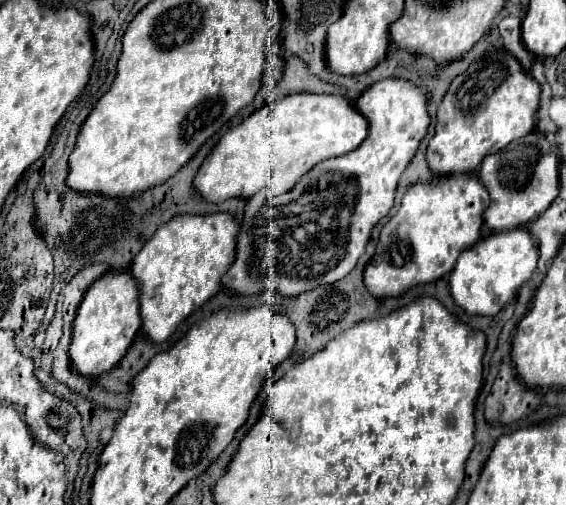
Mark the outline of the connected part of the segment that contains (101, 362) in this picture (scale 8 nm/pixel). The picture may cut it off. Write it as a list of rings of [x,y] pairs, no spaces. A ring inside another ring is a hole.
[[[105,273],[85,293],[73,321],[73,337],[69,345],[69,359],[73,369],[83,377],[99,377],[111,371],[127,353],[131,341],[141,327],[139,315],[139,287],[131,273]]]

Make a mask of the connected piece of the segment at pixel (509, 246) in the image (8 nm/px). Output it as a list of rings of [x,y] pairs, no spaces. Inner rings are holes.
[[[519,227],[493,233],[459,255],[459,261],[449,277],[451,297],[469,315],[493,317],[515,297],[517,289],[531,279],[537,269],[537,257],[537,245],[527,229]]]

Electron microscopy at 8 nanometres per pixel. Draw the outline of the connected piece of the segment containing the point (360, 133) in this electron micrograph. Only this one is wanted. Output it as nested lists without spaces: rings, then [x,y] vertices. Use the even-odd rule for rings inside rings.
[[[295,93],[249,115],[241,125],[227,131],[219,145],[205,157],[193,187],[209,203],[231,197],[247,199],[273,183],[273,195],[293,189],[293,185],[319,161],[351,153],[367,137],[369,123],[355,107],[335,95]]]

